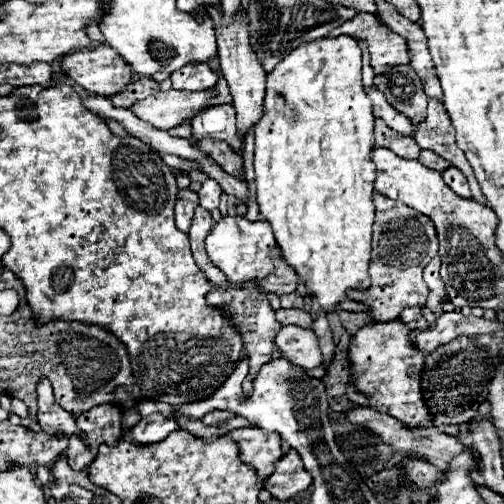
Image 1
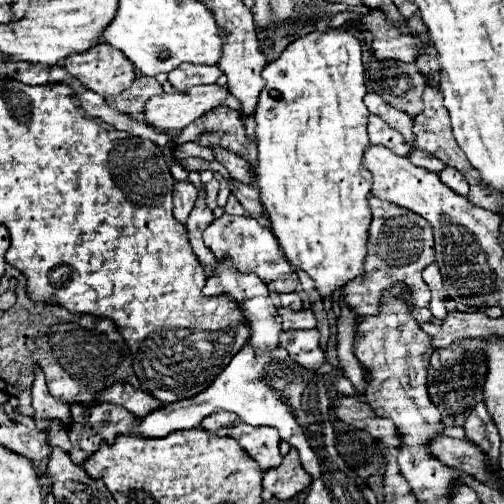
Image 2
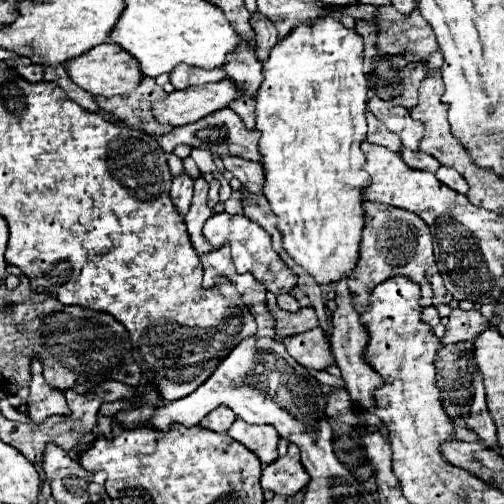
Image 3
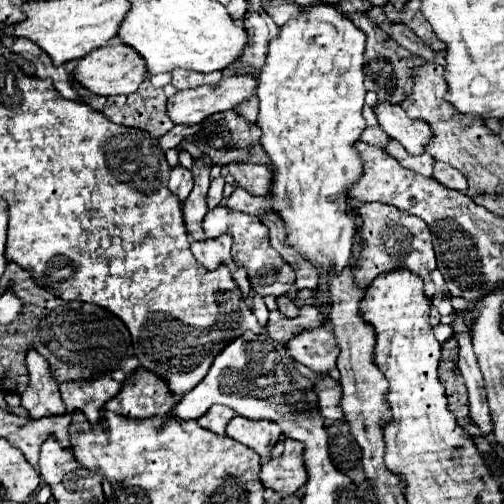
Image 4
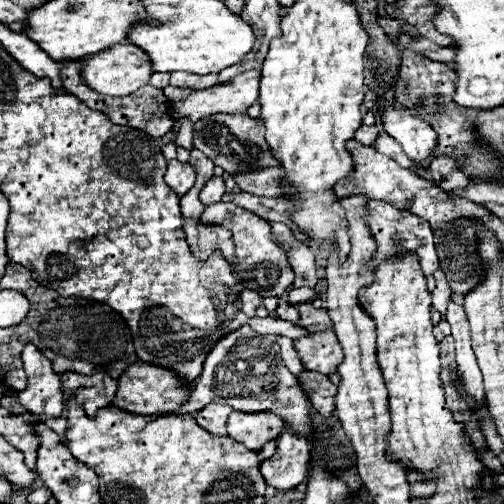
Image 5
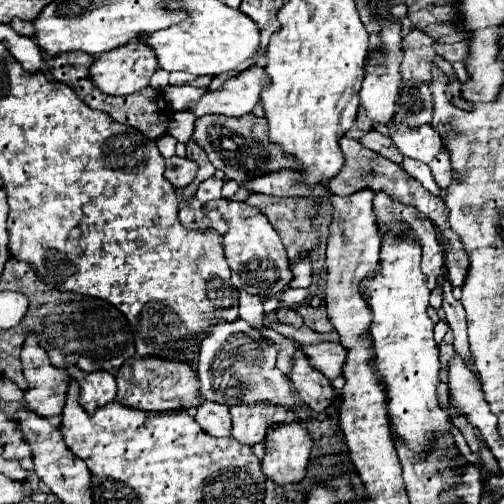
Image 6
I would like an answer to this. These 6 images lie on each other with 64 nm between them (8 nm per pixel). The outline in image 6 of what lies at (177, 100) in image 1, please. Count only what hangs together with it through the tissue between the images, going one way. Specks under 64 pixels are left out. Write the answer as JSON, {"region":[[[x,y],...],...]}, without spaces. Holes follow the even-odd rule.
{"region":[[[252,66],[238,76],[232,76],[218,90],[206,90],[204,96],[190,104],[186,110],[196,116],[224,114],[224,116],[244,116],[250,114],[254,104],[260,102],[260,90],[264,88],[268,76],[262,66]]]}

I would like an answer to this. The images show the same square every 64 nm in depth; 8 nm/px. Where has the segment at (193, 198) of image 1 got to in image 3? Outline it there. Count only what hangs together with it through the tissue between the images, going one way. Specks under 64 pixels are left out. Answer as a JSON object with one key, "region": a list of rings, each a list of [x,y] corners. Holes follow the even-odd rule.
{"region":[[[188,174],[174,178],[170,196],[172,196],[172,202],[176,204],[176,210],[180,212],[180,216],[186,216],[186,212],[190,210],[192,192],[194,192],[194,180]]]}

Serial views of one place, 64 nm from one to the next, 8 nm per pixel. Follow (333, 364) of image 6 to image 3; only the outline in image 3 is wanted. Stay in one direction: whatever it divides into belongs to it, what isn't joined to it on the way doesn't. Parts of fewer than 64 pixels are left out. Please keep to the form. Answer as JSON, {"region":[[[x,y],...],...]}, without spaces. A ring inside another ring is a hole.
{"region":[[[312,328],[296,336],[286,336],[282,338],[282,344],[286,346],[288,354],[304,368],[324,370],[326,366],[334,364],[334,356],[322,328]]]}

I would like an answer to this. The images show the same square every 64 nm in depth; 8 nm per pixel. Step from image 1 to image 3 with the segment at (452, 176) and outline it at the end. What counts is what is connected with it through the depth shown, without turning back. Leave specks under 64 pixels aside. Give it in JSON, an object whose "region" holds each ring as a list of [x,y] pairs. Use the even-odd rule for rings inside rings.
{"region":[[[440,166],[438,172],[436,172],[436,176],[438,176],[438,180],[440,180],[442,184],[446,184],[448,188],[452,188],[452,190],[456,190],[456,192],[460,192],[460,194],[466,194],[466,192],[468,192],[466,180],[464,180],[456,170],[452,170],[452,168],[448,168],[448,166]]]}

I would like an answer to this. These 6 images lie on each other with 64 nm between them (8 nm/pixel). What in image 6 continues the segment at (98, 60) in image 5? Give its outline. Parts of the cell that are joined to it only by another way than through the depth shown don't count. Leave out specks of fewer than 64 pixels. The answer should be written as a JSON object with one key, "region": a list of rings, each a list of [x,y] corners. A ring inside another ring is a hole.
{"region":[[[132,40],[120,48],[114,48],[112,52],[102,52],[100,56],[96,56],[90,66],[90,80],[108,96],[128,96],[148,86],[156,68],[156,54],[152,52],[152,48],[148,48],[140,40]]]}

